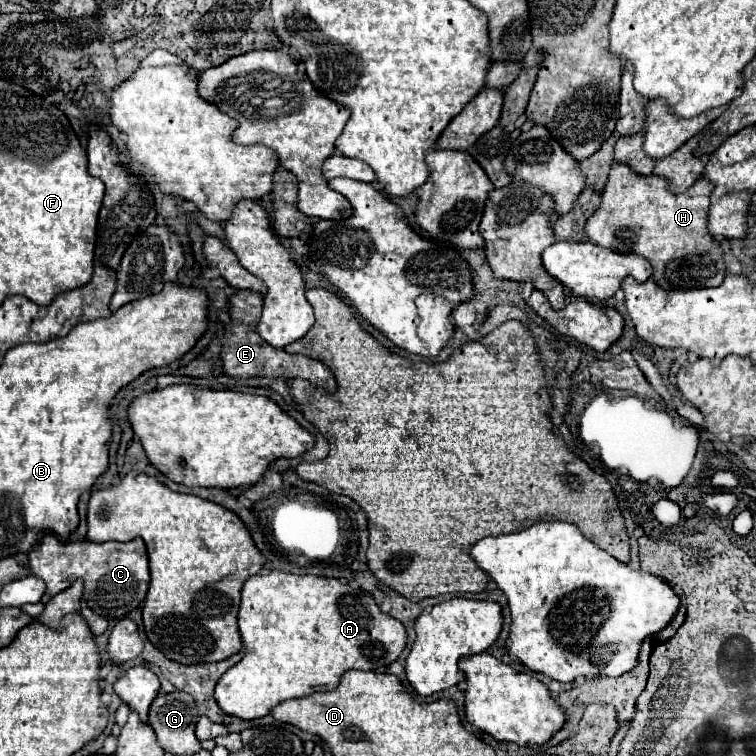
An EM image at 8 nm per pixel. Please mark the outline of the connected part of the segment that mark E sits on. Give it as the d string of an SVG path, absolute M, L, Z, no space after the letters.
M237 290L231 296L231 316L233 326L225 332L225 346L223 346L223 370L227 376L233 378L251 378L251 376L265 376L265 378L305 378L311 384L323 386L329 392L337 390L333 372L319 360L313 360L303 354L287 354L285 350L277 350L263 342L263 338L257 334L257 322L261 318L263 310L263 296L253 290Z

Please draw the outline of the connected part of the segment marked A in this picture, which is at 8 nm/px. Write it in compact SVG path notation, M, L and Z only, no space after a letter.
M281 570L257 574L245 582L241 592L239 632L247 652L239 664L221 676L215 688L215 698L227 714L243 720L263 718L277 704L291 698L309 696L319 688L337 688L347 670L355 668L383 672L399 658L407 644L405 626L393 616L383 614L369 594L359 594L349 584L341 584L337 578L297 576Z

